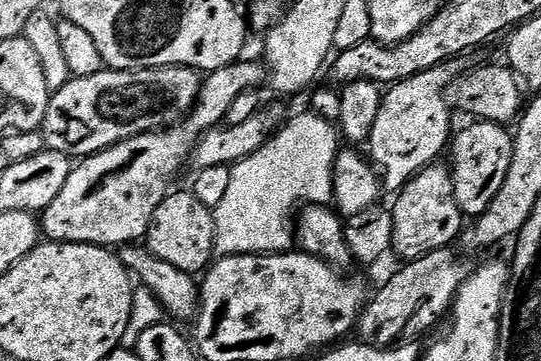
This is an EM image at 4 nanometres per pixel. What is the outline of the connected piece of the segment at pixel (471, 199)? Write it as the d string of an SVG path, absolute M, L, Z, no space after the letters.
M475 121L470 125L472 127L467 127L460 135L458 132L454 136L449 147L449 155L455 158L453 174L457 201L462 205L464 212L478 217L498 197L499 191L505 185L515 156L515 141L512 132L506 126L482 121Z

